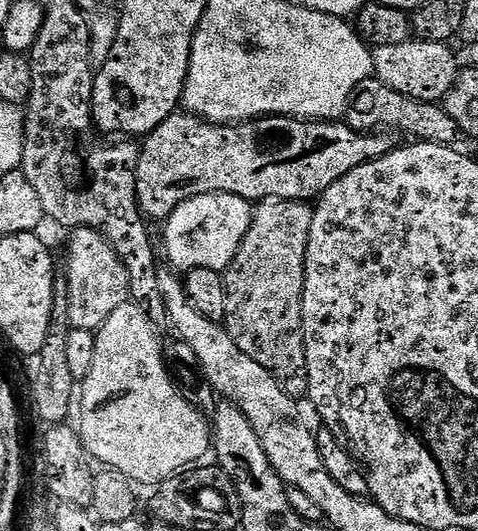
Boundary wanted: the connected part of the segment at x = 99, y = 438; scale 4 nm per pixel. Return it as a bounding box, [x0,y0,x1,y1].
[80,304,212,488]

